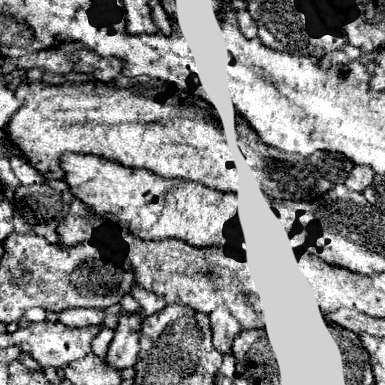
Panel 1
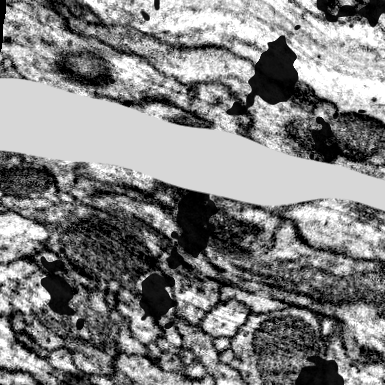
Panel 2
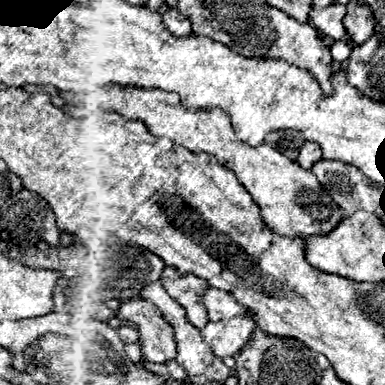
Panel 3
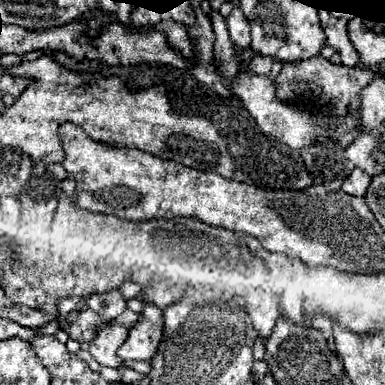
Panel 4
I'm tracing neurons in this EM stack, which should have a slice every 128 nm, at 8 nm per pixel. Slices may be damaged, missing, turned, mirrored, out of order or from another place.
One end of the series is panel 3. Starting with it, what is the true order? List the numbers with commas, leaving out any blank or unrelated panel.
3, 2, 1, 4

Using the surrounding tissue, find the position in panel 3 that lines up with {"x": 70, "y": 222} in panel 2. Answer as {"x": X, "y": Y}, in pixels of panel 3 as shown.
{"x": 64, "y": 272}

